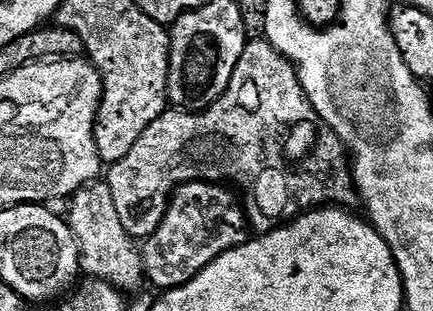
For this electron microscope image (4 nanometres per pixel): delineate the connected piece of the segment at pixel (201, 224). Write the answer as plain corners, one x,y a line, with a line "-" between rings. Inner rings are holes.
192,180
174,188
165,204
165,217
140,249
145,280
154,289
181,287
194,280
208,264
215,262
215,258
245,243
247,217
244,207
240,199
234,193
232,196
225,187
221,182

